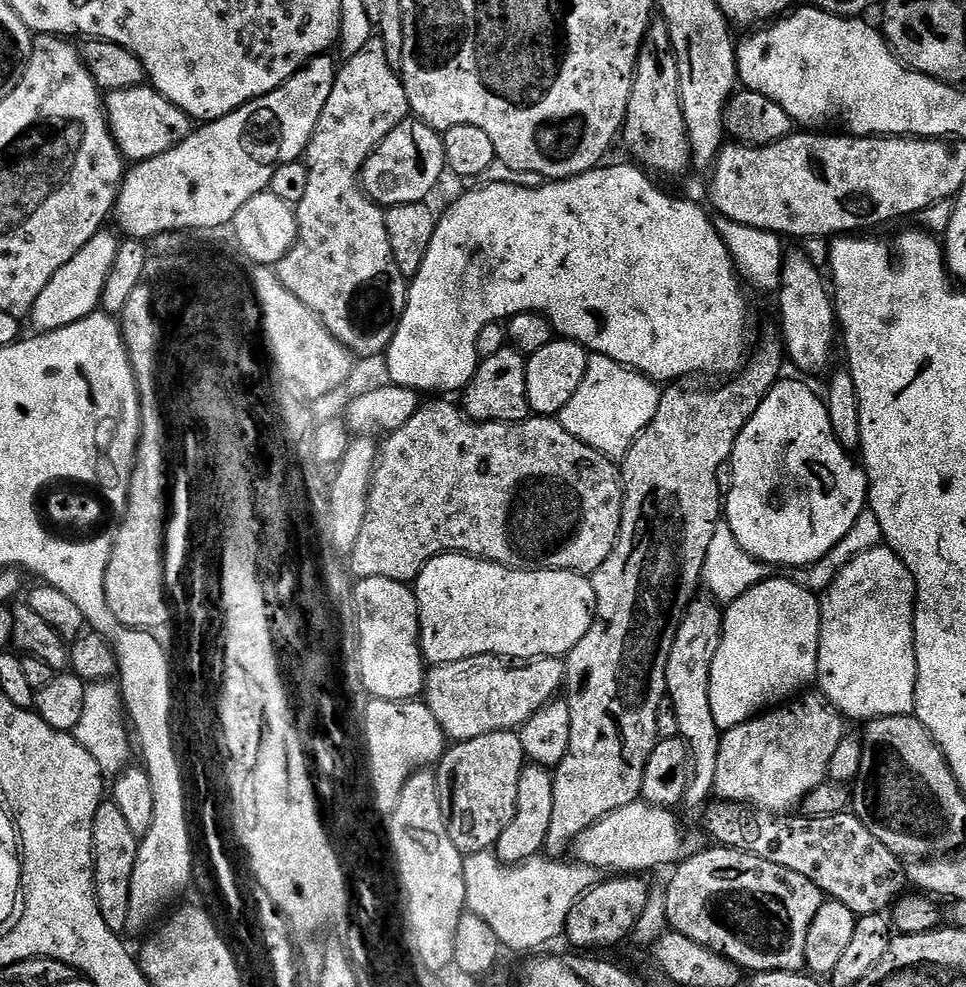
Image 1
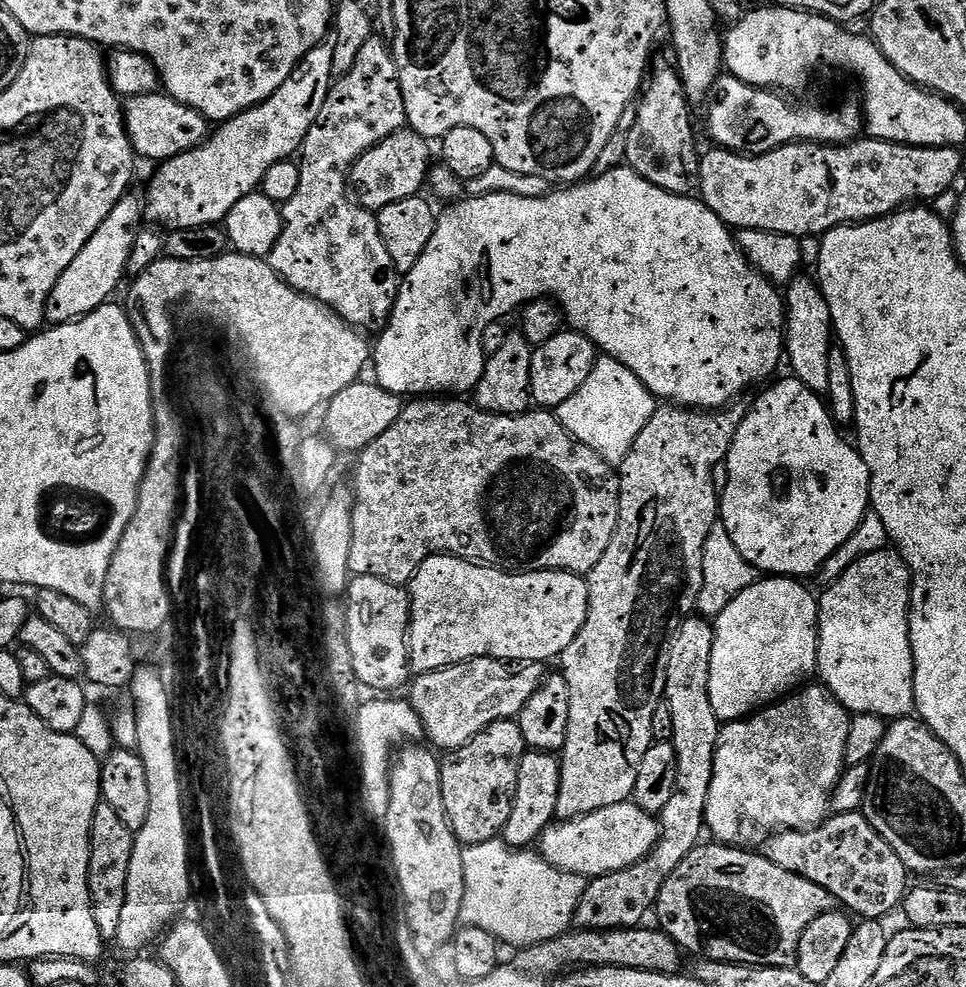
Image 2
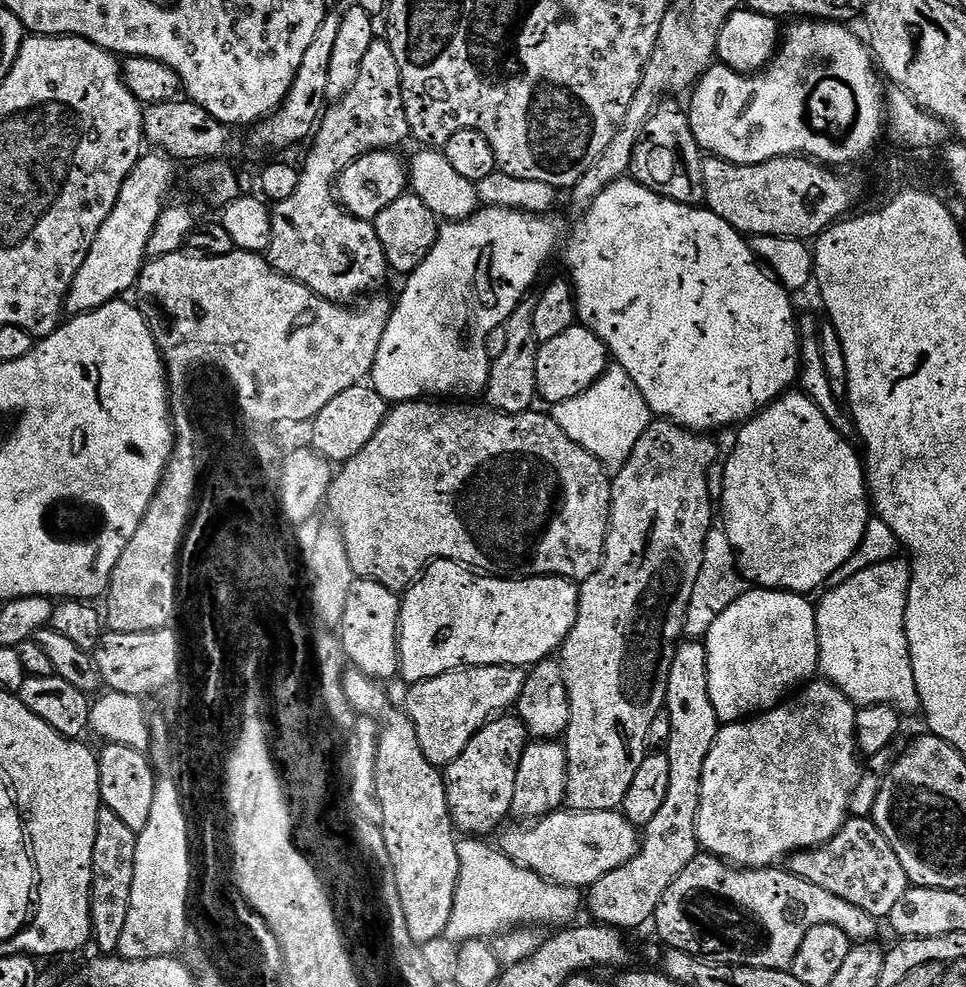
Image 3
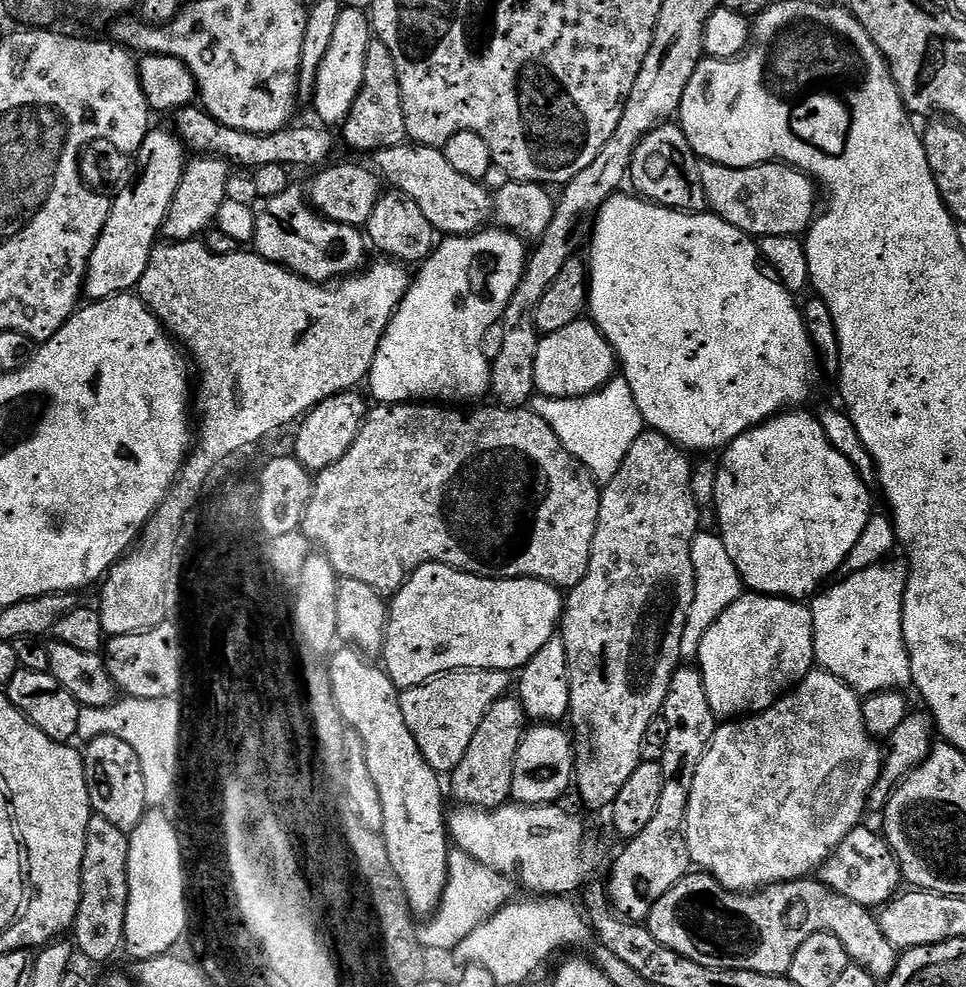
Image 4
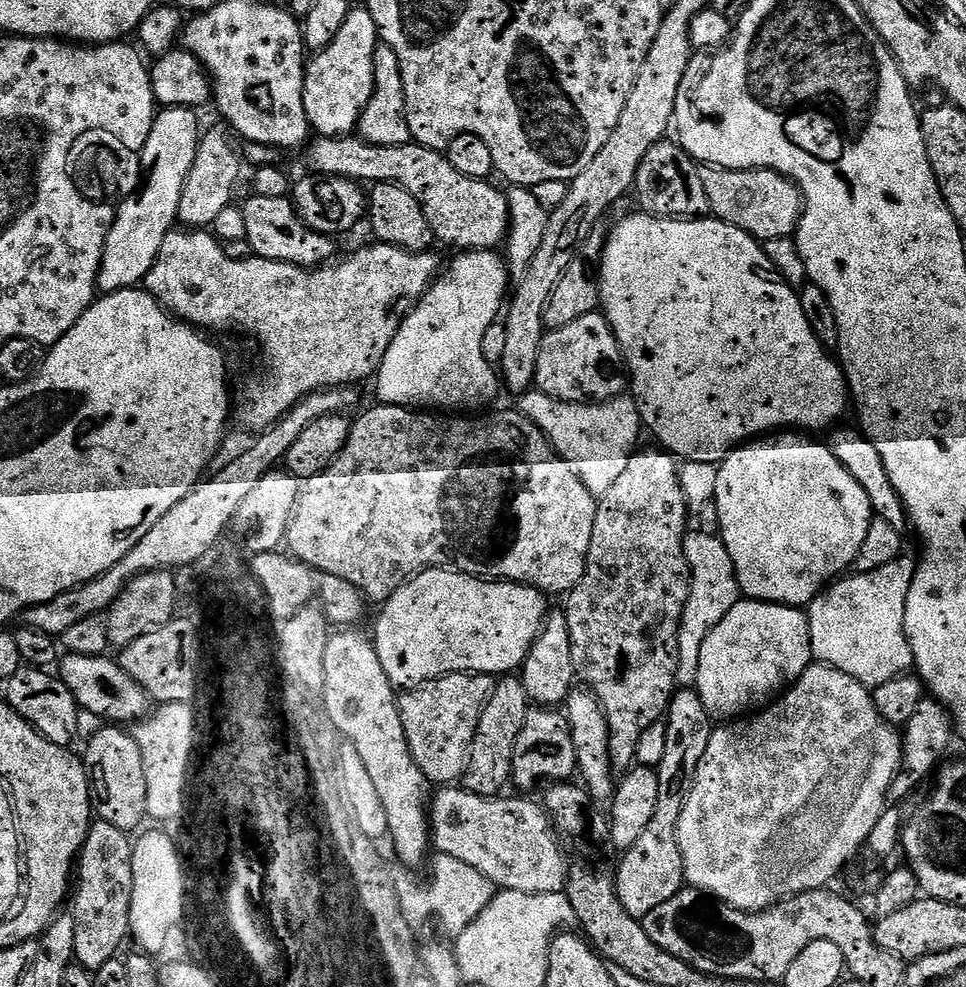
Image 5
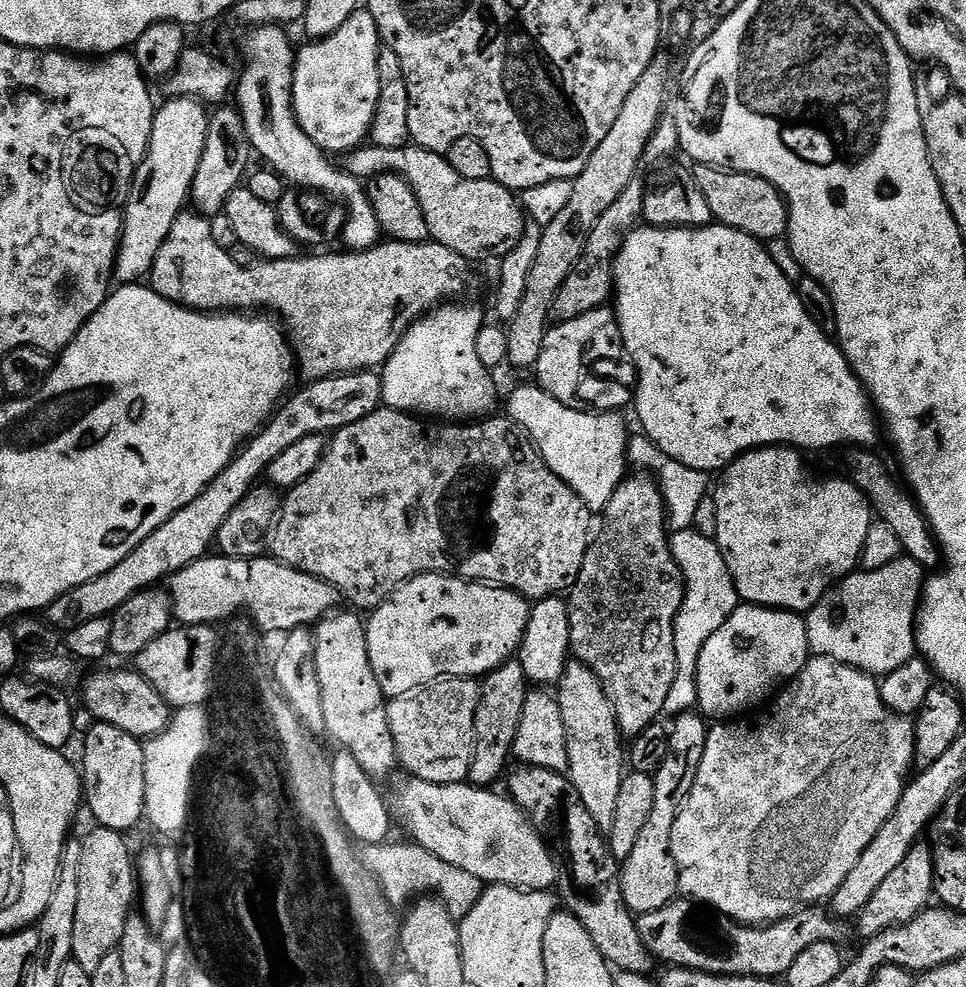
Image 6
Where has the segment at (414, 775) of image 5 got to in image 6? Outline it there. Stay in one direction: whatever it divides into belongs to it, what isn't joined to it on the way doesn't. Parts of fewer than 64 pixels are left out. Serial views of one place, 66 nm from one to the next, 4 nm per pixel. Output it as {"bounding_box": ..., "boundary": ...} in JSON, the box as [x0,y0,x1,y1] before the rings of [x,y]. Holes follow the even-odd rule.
{"bounding_box":[314,611,398,778],"boundary":[[[347,611],[325,615],[314,628],[324,732],[332,735],[343,751],[354,754],[364,772],[379,778],[398,768],[394,738],[388,725],[388,705],[370,666],[365,621],[359,620],[355,611]]]}

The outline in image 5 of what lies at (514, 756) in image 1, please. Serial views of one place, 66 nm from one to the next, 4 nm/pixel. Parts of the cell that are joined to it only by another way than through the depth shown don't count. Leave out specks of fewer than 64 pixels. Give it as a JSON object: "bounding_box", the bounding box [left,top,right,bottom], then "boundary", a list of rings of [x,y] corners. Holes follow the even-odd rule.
{"bounding_box":[462,674,530,797],"boundary":[[[508,674],[495,681],[490,698],[485,702],[478,722],[478,730],[468,750],[468,765],[462,777],[462,787],[479,796],[499,797],[504,787],[509,787],[512,778],[512,759],[518,734],[530,711],[526,686],[519,675]]]}

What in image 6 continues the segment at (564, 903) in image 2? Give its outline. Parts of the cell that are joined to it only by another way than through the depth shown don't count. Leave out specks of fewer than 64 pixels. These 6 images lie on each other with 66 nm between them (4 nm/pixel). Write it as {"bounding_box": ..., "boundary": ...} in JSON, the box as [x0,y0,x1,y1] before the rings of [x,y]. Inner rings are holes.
{"bounding_box":[358,843,484,920],"boundary":[[[392,843],[361,845],[358,850],[360,861],[379,882],[383,896],[389,905],[397,910],[404,910],[420,895],[437,892],[438,898],[449,910],[451,916],[457,920],[463,919],[473,909],[484,889],[482,880],[475,878],[474,874],[467,873],[466,870],[459,869],[458,866],[443,862],[437,855],[427,852],[420,844]]]}

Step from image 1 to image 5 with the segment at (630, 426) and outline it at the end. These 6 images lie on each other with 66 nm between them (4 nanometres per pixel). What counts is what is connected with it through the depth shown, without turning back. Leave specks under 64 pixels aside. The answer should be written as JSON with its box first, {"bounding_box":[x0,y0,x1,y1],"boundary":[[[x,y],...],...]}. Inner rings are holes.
{"bounding_box":[518,390,642,498],"boundary":[[[529,390],[519,400],[518,410],[544,431],[556,452],[571,464],[580,475],[580,481],[597,498],[614,486],[614,482],[626,471],[626,462],[630,462],[632,453],[637,451],[642,421],[631,395],[621,394],[601,404],[567,404],[539,390]]]}

